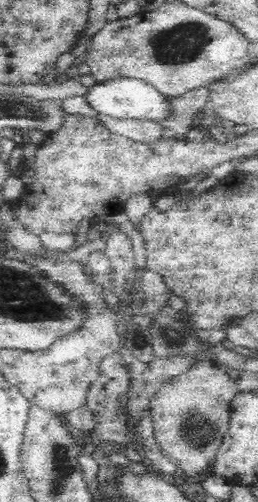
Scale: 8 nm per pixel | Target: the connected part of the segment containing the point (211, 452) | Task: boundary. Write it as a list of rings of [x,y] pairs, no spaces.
[[[211,359],[197,360],[188,372],[170,378],[150,401],[154,436],[163,453],[176,462],[182,476],[196,481],[203,470],[212,466],[220,450],[222,435],[230,422],[230,402],[240,393],[236,378],[228,376],[226,368]]]

